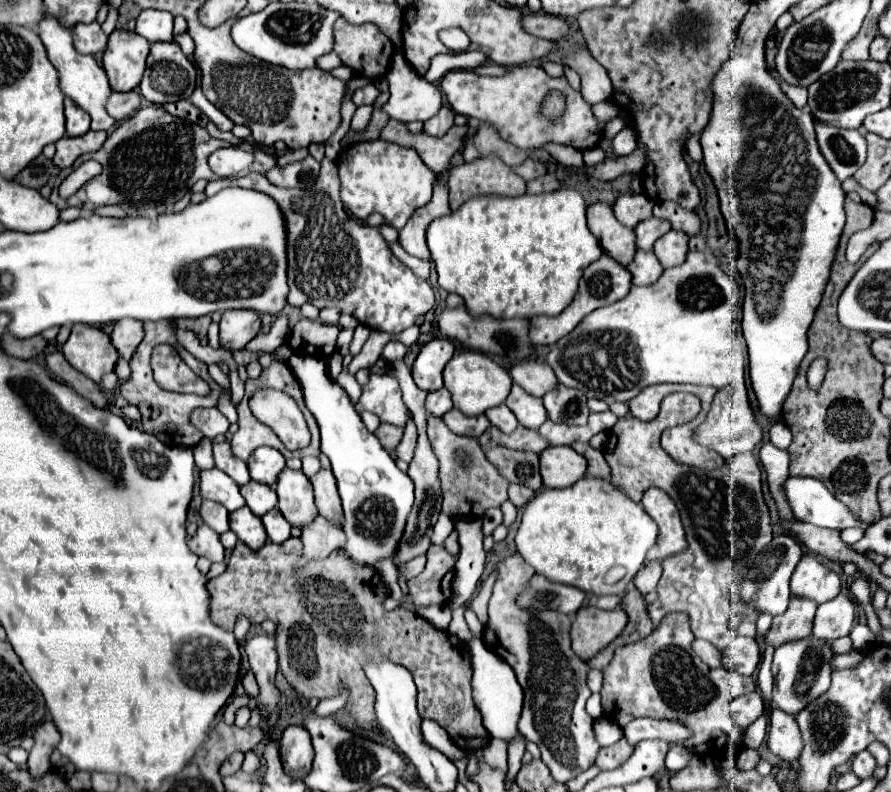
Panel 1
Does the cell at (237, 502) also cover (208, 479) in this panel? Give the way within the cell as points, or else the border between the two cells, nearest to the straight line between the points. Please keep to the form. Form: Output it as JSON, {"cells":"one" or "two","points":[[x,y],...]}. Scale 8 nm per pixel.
{"cells":"one","points":[[233,493]]}

